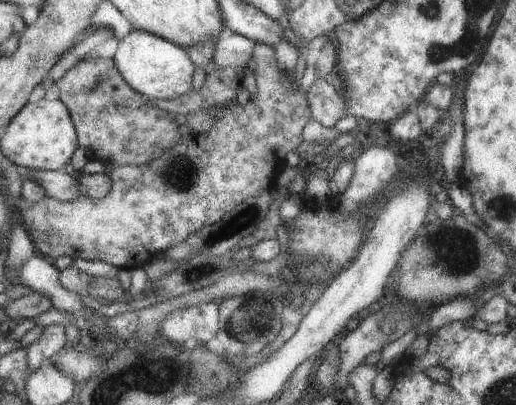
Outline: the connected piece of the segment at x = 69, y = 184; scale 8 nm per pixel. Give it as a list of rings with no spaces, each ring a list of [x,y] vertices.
[[[17,166],[16,170],[21,180],[29,179],[41,185],[45,196],[61,201],[73,201],[81,197],[75,175],[65,174],[62,169],[38,170]]]

